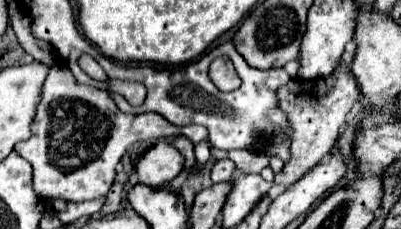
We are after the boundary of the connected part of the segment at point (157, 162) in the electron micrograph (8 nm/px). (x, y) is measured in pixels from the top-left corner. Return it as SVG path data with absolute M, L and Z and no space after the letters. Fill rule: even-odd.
M159 141L157 145L153 145L135 165L139 183L149 187L161 187L169 183L175 175L181 173L181 169L183 157L167 141Z

